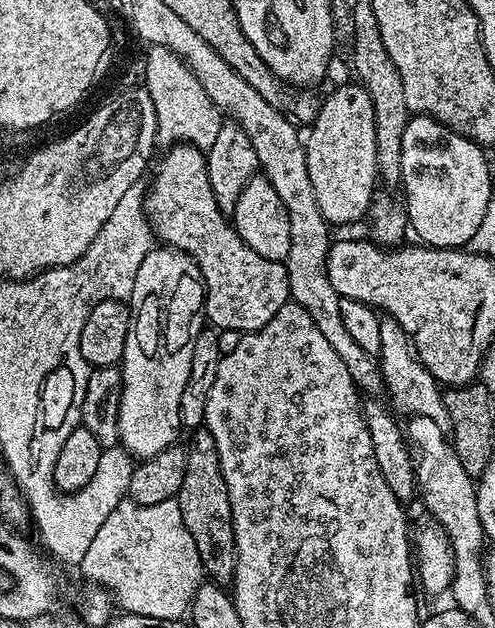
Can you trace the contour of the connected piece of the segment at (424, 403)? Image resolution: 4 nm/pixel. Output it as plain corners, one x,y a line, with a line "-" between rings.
384,315
380,319
379,325
381,326
381,350
377,359
386,393
389,396
391,394
392,398
407,411
407,414
433,418
433,422
437,422
437,426
441,426
445,430
450,429
451,419
443,405
441,385
419,361
419,355
415,353
415,347
409,334
405,334
405,330
399,323
388,315

